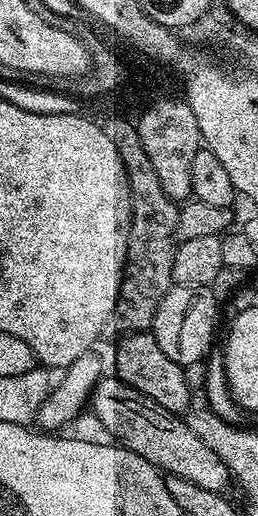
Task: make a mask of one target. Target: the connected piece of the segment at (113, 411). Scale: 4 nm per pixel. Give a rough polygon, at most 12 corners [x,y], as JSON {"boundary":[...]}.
{"boundary":[[117,377],[90,410],[160,472],[226,492],[225,461],[174,411]]}

